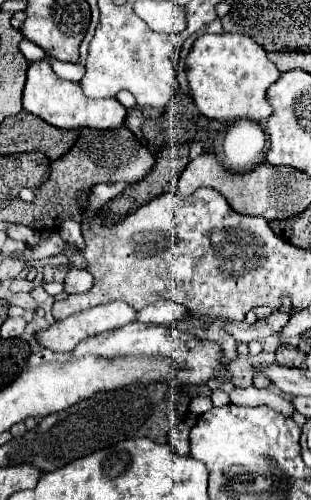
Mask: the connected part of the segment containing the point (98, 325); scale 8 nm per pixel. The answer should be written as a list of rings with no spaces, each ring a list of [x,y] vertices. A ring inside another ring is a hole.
[[[107,302],[83,312],[71,314],[69,318],[47,326],[35,334],[35,340],[49,350],[71,352],[83,338],[101,334],[105,330],[121,328],[135,320],[135,310],[125,302]]]

